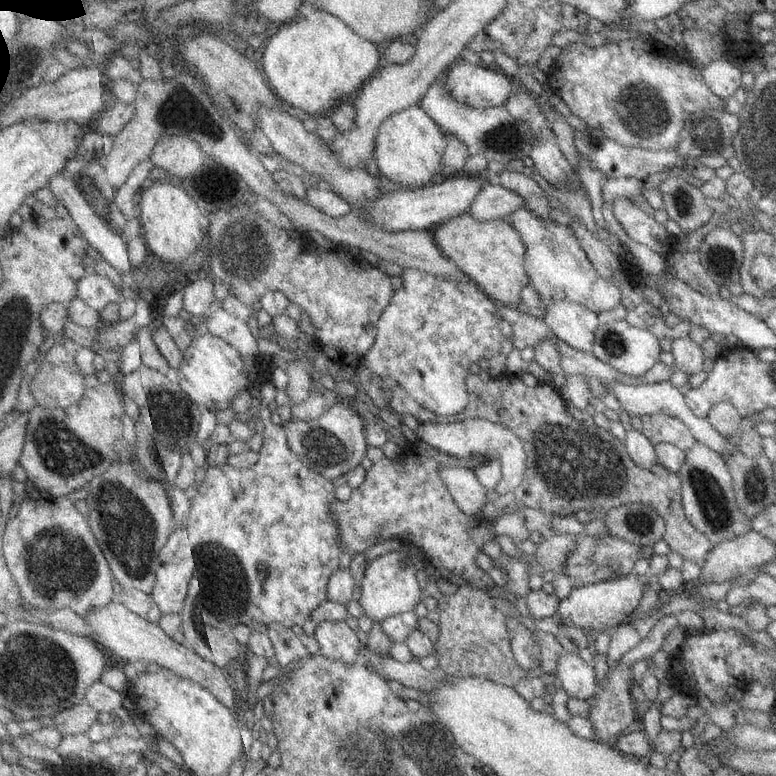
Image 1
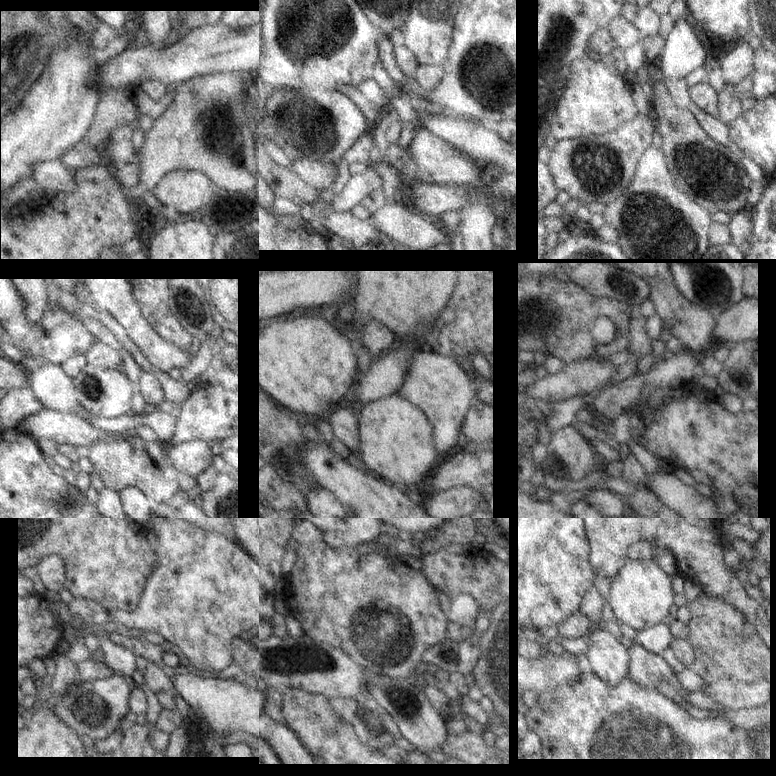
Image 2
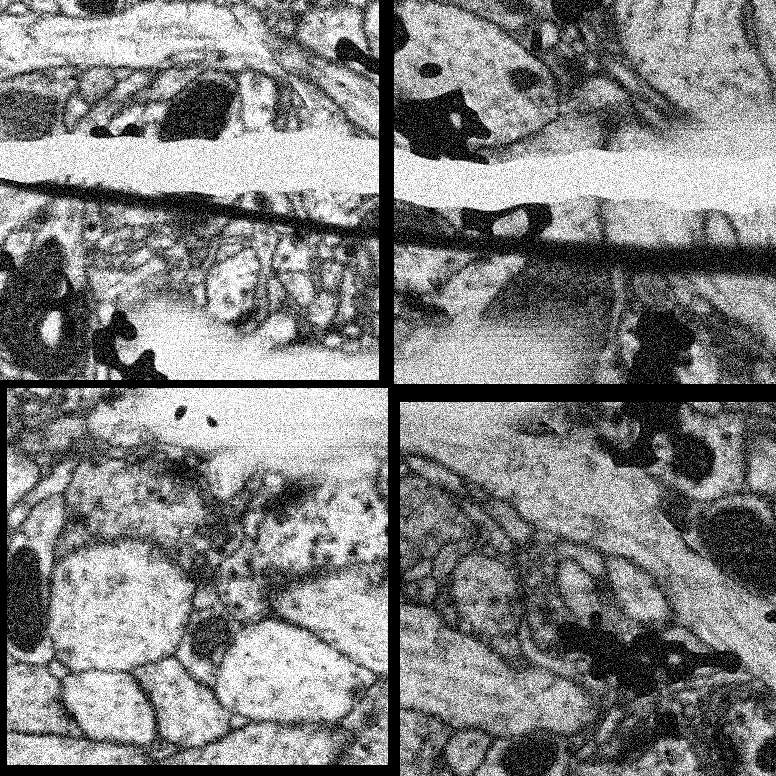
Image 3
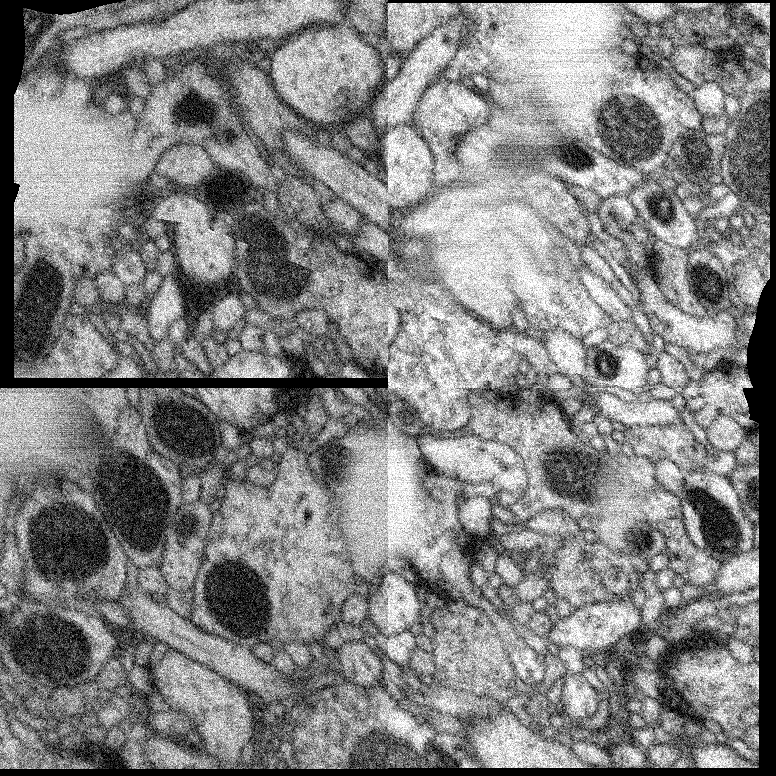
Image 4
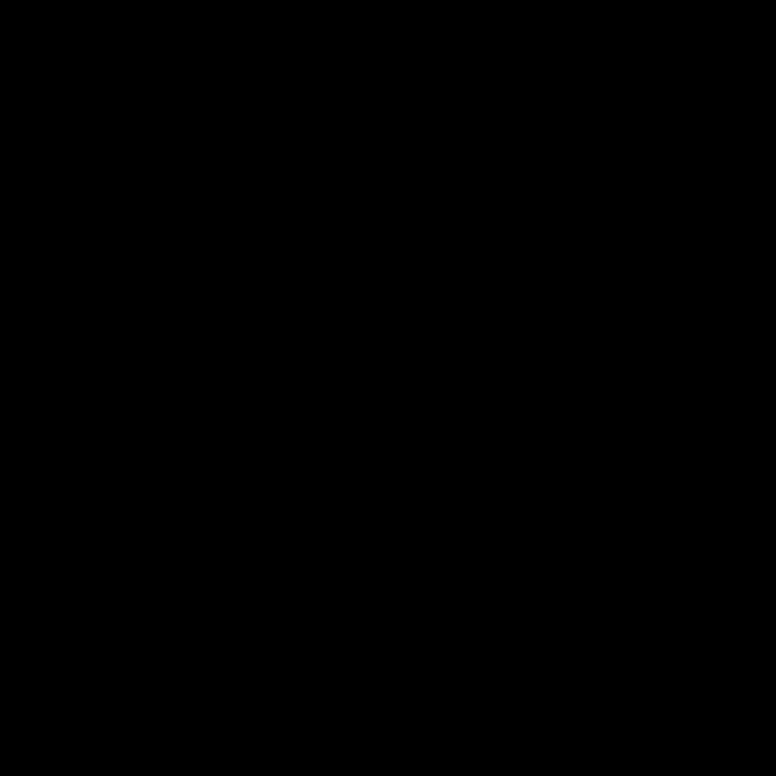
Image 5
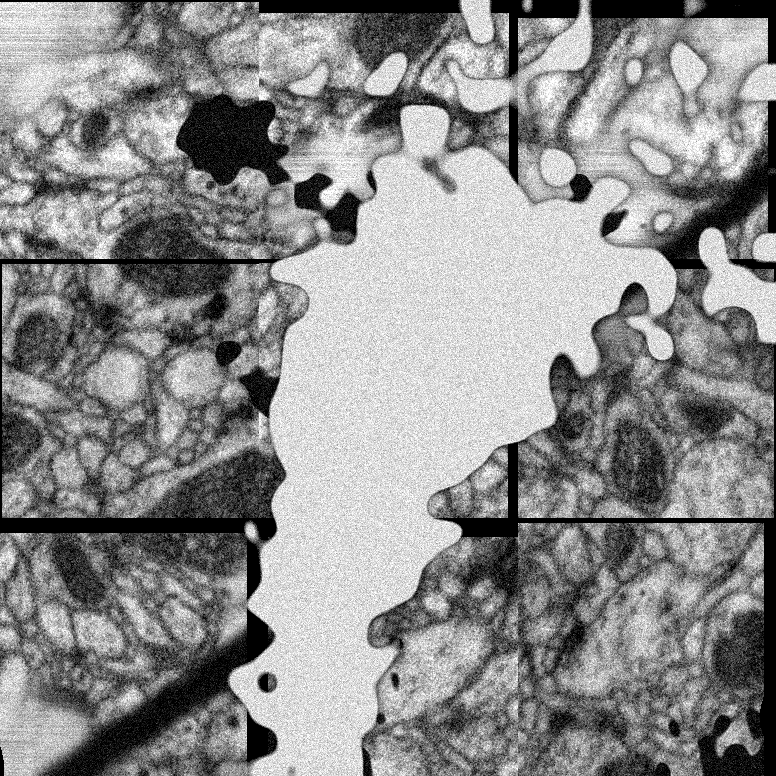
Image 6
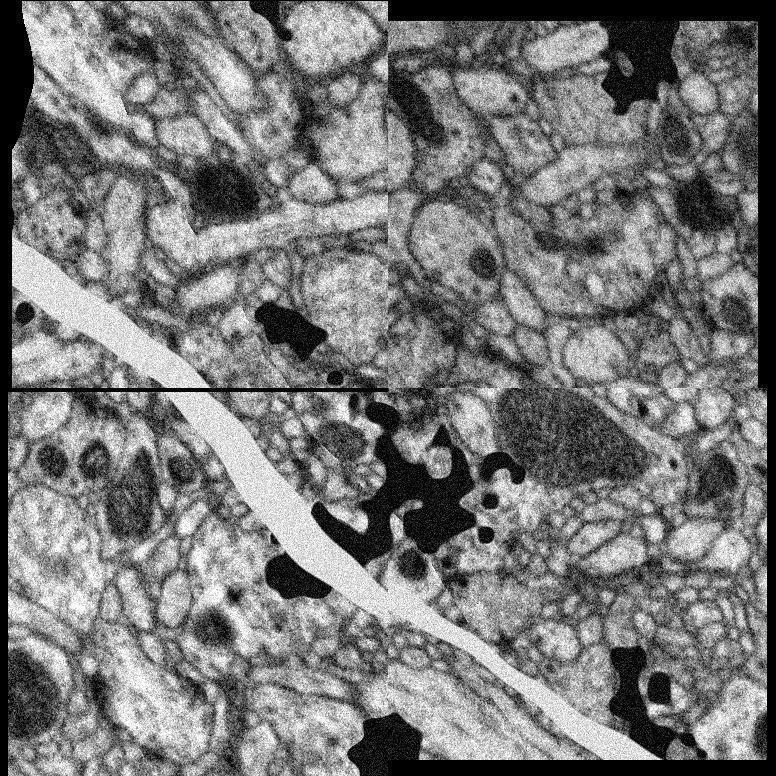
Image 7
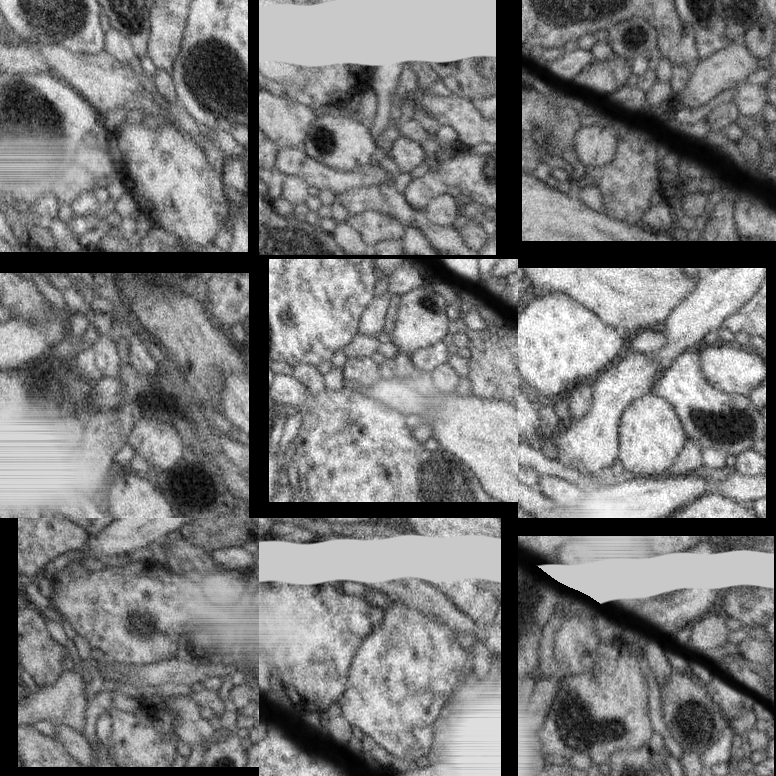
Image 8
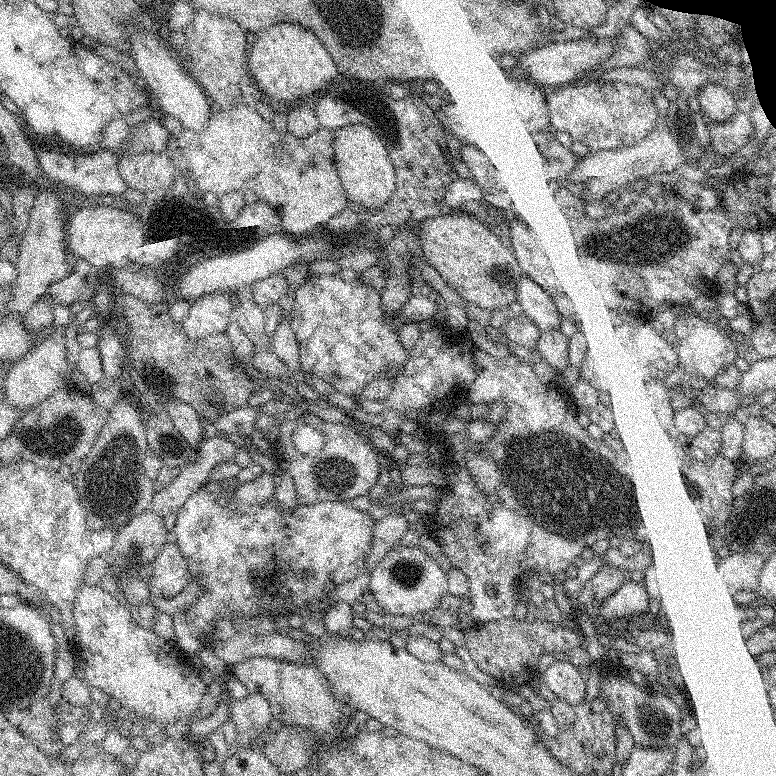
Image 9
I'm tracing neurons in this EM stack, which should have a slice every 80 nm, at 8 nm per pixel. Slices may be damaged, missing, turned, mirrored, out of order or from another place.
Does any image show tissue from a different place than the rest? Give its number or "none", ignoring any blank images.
3

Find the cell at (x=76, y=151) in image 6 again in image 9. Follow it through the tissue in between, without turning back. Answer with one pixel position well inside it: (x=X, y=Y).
(x=660, y=153)

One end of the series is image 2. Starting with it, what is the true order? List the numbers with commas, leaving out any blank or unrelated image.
2, 4, 1, 8, 7, 9, 6

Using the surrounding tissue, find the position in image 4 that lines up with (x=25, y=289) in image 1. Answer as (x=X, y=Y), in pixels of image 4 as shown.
(x=47, y=263)

